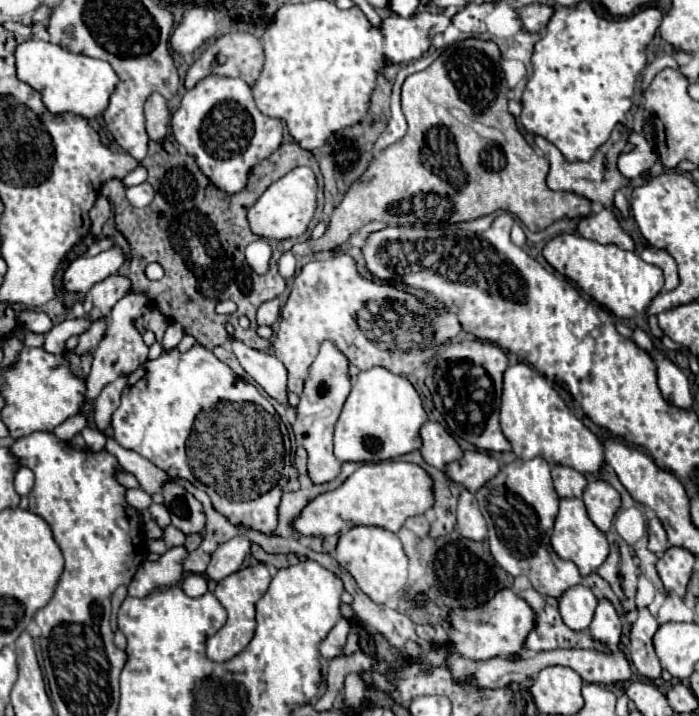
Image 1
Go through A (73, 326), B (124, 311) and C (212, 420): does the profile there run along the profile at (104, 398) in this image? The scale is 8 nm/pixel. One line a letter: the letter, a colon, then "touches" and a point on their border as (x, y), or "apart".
A: apart
B: touches (102, 389)
C: touches (119, 401)

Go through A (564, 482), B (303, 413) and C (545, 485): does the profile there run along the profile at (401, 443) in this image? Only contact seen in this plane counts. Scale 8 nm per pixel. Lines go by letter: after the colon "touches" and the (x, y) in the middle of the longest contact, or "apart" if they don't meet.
A: apart
B: touches (336, 422)
C: apart

